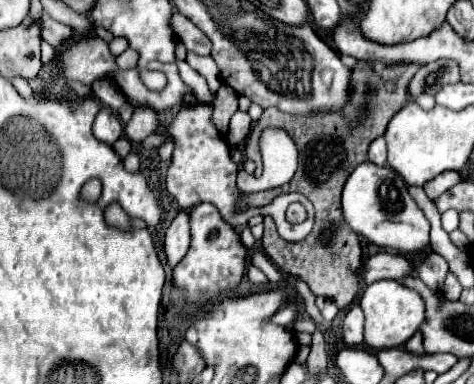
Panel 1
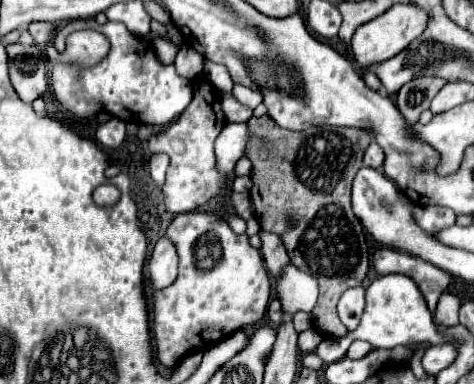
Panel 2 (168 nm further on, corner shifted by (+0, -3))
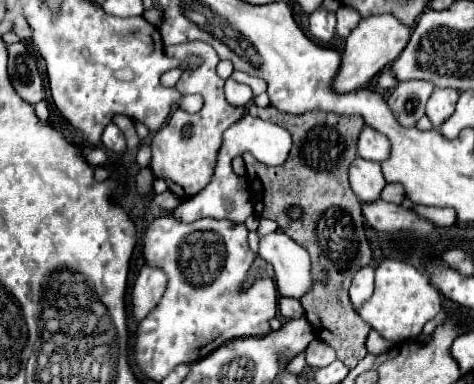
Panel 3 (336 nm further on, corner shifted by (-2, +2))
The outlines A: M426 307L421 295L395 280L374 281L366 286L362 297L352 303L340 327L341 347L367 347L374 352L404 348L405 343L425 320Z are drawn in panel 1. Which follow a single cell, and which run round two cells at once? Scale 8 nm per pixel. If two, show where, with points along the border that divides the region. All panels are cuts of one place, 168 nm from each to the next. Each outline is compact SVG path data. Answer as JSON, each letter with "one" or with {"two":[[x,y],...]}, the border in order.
{"A":{"two":[[356,301],[364,317],[364,346]]}}

